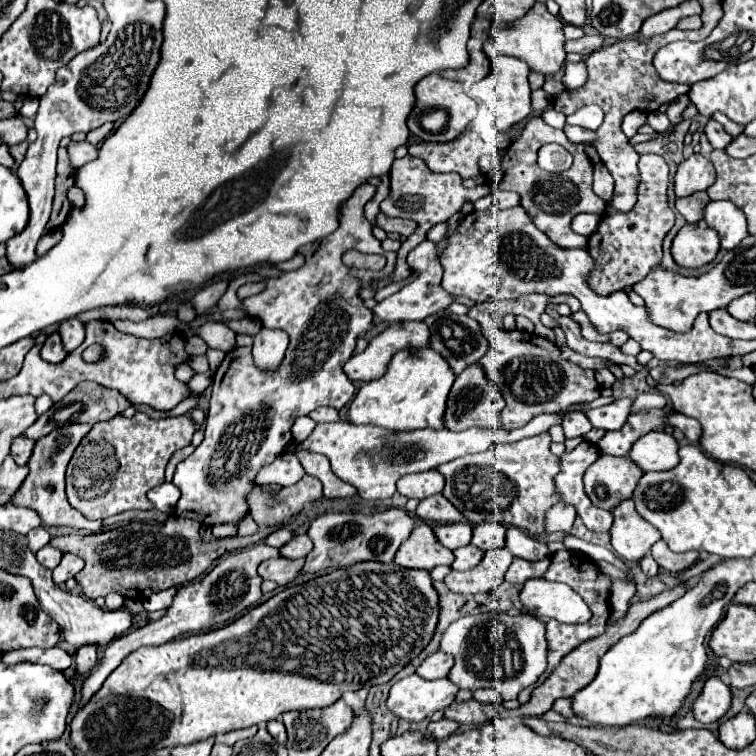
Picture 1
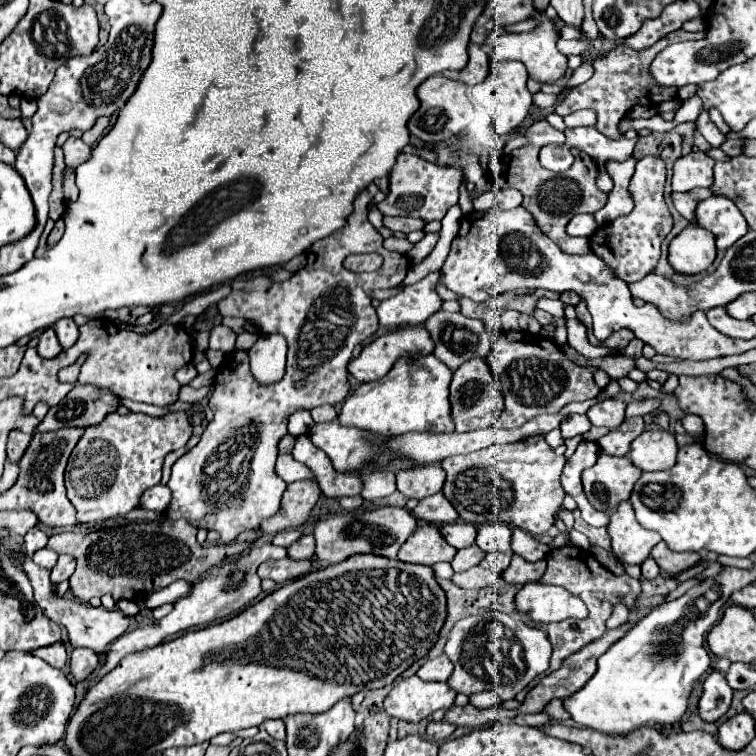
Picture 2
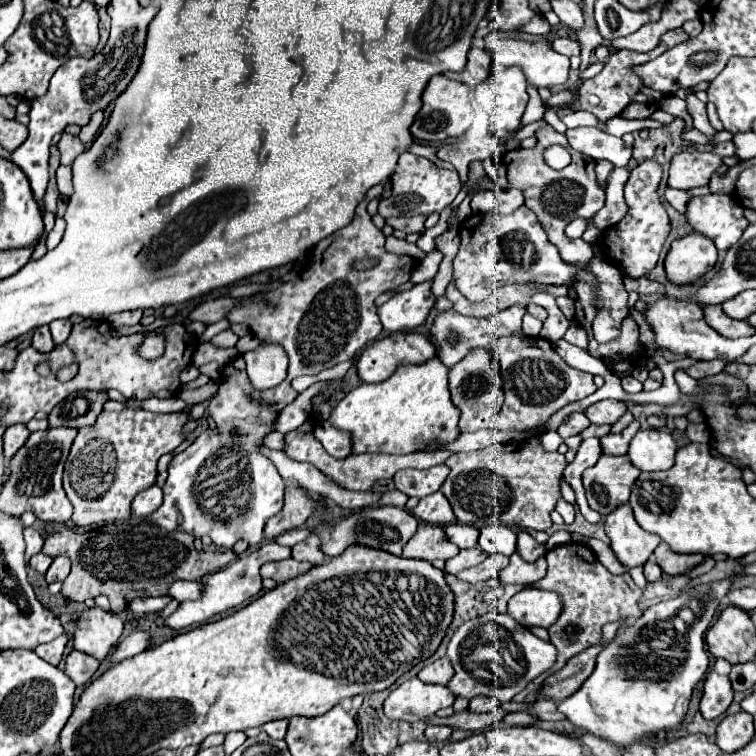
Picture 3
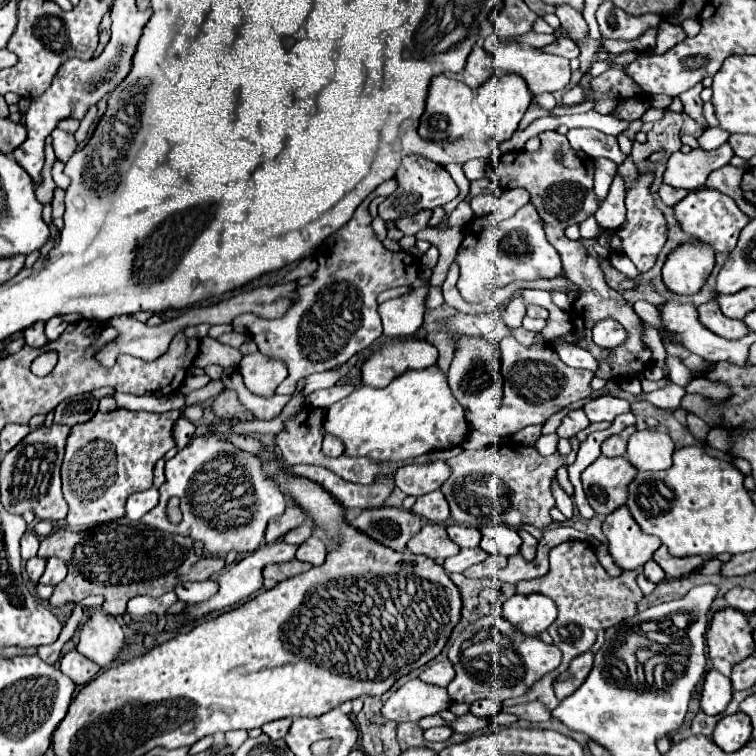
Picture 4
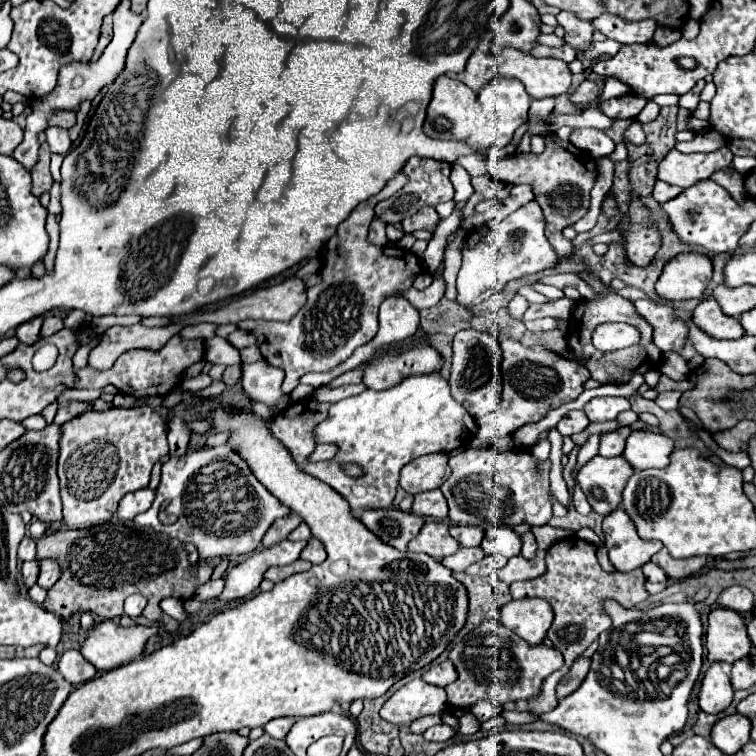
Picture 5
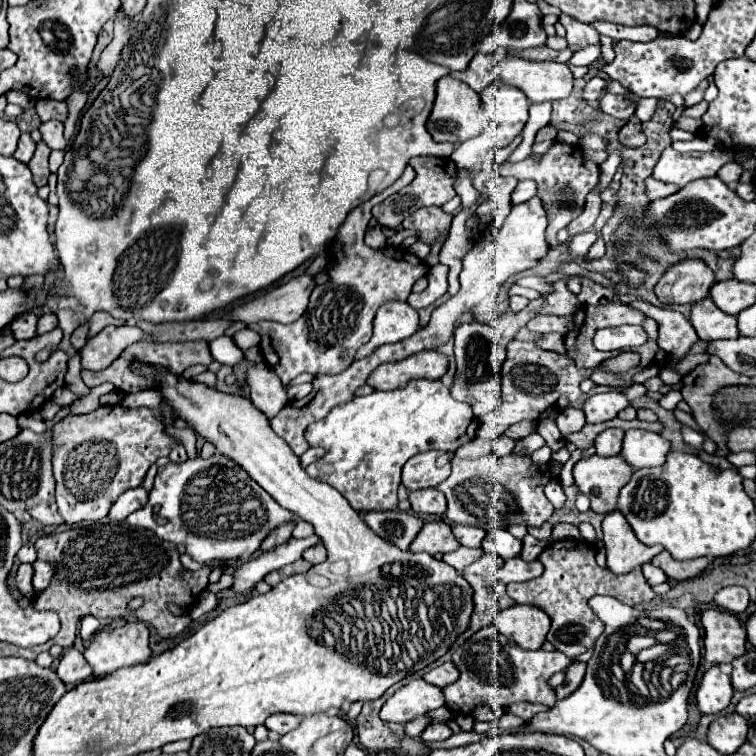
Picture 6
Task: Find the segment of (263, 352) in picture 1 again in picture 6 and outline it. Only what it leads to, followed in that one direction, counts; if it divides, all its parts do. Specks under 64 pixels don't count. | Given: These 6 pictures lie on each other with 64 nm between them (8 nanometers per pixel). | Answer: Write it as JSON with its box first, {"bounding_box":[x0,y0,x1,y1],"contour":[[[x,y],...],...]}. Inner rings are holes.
{"bounding_box":[246,362,288,420],"contour":[[[258,362],[252,366],[246,382],[250,386],[250,400],[266,414],[268,420],[272,420],[272,416],[276,416],[288,404],[286,388],[268,362]]]}

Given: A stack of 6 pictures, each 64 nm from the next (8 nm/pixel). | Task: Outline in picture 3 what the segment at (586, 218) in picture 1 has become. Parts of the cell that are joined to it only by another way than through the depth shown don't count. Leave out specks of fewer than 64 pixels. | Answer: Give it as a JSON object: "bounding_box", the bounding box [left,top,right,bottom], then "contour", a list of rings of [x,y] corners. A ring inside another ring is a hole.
{"bounding_box":[566,218,588,238],"contour":[[[584,218],[572,220],[572,222],[566,226],[566,236],[568,236],[568,238],[580,238],[580,236],[582,236],[582,232],[584,232],[586,222],[588,222],[588,220],[584,220]]]}

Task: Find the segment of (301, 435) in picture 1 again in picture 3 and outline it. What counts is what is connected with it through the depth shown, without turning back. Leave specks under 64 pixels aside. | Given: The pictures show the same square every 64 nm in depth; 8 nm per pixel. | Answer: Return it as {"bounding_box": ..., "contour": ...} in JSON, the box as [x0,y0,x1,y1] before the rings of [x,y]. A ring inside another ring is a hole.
{"bounding_box":[274,382,330,434],"contour":[[[314,382],[308,390],[300,392],[298,398],[296,398],[294,402],[290,402],[290,406],[284,408],[284,410],[280,412],[280,416],[274,420],[274,430],[276,430],[276,432],[282,432],[282,434],[286,434],[286,432],[290,432],[290,430],[296,430],[296,428],[310,416],[310,412],[312,412],[310,398],[312,398],[314,394],[318,394],[320,390],[324,390],[328,384],[330,384],[330,382]]]}

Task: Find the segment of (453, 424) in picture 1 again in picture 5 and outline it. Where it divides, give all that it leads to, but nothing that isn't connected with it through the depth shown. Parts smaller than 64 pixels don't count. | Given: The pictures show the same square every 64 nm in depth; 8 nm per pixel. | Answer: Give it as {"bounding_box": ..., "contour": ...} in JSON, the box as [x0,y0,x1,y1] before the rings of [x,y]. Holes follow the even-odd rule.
{"bounding_box":[450,328,502,420],"contour":[[[466,328],[454,336],[454,358],[452,358],[452,374],[450,374],[450,390],[452,396],[466,406],[466,410],[478,420],[490,412],[494,412],[500,404],[502,382],[500,382],[500,362],[502,348],[496,336],[490,332]]]}

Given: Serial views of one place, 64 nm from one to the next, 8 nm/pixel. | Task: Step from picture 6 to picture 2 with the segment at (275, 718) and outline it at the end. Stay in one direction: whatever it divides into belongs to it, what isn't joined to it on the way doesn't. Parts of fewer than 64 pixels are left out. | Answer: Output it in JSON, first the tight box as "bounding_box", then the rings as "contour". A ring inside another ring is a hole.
{"bounding_box":[264,720,286,740],"contour":[[[266,720],[264,722],[264,730],[276,738],[276,740],[284,740],[286,738],[286,728],[284,728],[284,720]]]}

